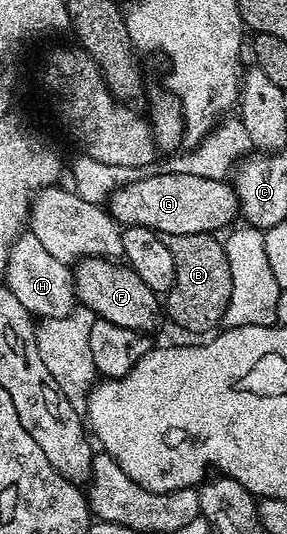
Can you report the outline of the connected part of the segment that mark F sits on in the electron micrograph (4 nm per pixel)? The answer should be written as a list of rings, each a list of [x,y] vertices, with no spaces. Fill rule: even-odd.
[[[84,256],[77,261],[72,268],[74,279],[74,294],[79,305],[82,304],[87,313],[93,314],[99,321],[107,324],[115,324],[117,328],[126,328],[130,332],[145,334],[150,332],[158,324],[158,312],[160,316],[160,300],[156,293],[147,284],[140,282],[140,278],[128,266],[115,262],[110,258],[101,256]]]

